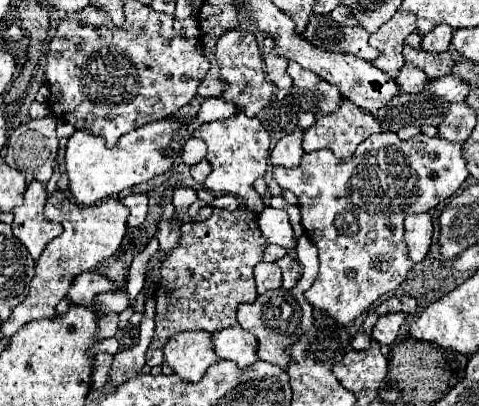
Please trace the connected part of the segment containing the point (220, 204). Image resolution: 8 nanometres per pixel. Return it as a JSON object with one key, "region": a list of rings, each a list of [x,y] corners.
{"region":[[[224,194],[224,196],[214,198],[214,200],[210,202],[210,206],[212,206],[212,208],[224,208],[224,210],[234,212],[234,210],[240,206],[240,200],[238,200],[236,196],[228,196],[228,194]]]}

